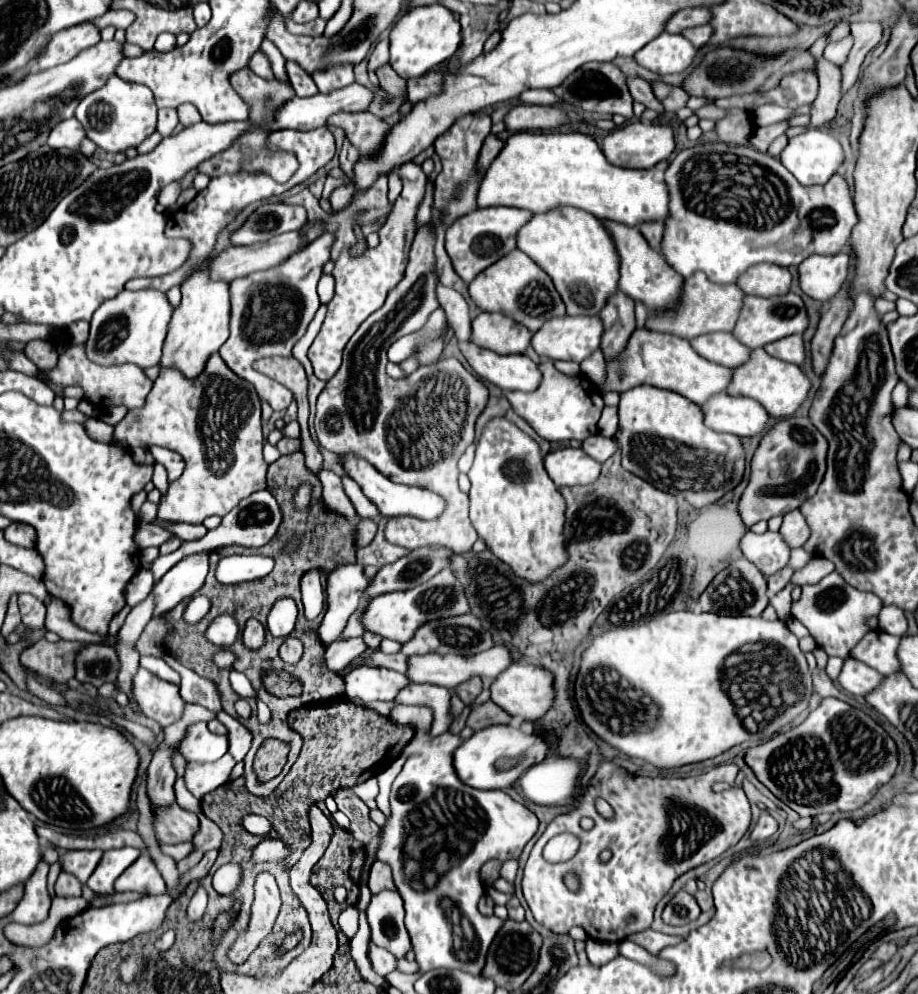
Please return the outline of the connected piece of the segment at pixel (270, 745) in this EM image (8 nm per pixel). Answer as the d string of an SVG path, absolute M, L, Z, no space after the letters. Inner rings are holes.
M265 739L255 755L255 773L261 781L273 779L281 773L285 761L287 761L289 745L277 739Z

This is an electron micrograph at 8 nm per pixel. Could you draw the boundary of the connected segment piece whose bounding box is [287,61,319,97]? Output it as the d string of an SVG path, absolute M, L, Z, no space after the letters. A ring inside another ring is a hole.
M287 61L287 75L289 75L289 79L293 83L293 89L299 97L309 97L309 95L319 93L317 85L311 79L311 75L301 65L297 65L293 61Z

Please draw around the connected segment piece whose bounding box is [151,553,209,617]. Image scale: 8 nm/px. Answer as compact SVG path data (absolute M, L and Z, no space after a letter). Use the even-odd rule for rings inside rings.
M205 553L181 559L181 563L169 569L167 575L153 585L151 593L155 598L155 609L152 617L163 615L183 599L193 597L205 583L207 573L209 573L209 561Z

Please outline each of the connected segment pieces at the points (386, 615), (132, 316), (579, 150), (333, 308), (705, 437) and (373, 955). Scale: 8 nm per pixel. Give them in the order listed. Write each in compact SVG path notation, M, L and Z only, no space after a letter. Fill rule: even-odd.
M443 569L427 583L421 583L419 587L413 587L409 591L397 591L397 593L385 593L375 599L371 599L361 613L361 625L365 631L377 633L383 639L393 639L399 643L405 643L413 637L415 629L427 621L441 619L441 617L453 617L463 615L469 611L463 587L459 581L455 581L451 569Z
M157 289L121 291L117 297L105 301L91 319L91 333L87 339L87 355L101 365L135 363L141 369L153 367L161 359L161 349L167 337L167 325L173 305L167 295Z
M531 131L513 133L507 139L503 151L497 155L497 159L487 169L485 179L479 185L477 205L479 207L509 205L509 207L527 209L531 213L543 213L543 211L551 211L557 207L577 207L577 209L593 213L597 219L617 221L629 227L637 227L645 221L665 223L669 219L669 191L661 179L653 177L653 169L623 169L623 167L611 165L605 159L601 147L595 143L595 139L591 135L583 135L577 131L571 131L571 133L531 133Z
M413 161L393 167L391 173L397 173L401 177L403 191L401 191L399 199L395 201L395 207L389 213L387 221L381 227L379 245L377 247L365 247L365 251L357 257L353 257L349 247L345 247L341 251L339 259L335 261L335 267L333 267L335 295L327 305L327 317L321 325L319 335L315 337L313 345L309 347L309 359L313 363L313 371L323 381L329 381L337 373L337 369L341 365L343 347L353 337L353 333L359 329L359 325L385 303L387 291L403 277L403 271L407 265L409 247L411 247L413 235L415 235L415 211L423 199L427 175Z
M639 385L629 391L623 391L619 401L619 431L615 433L615 439L621 445L621 463L627 471L645 479L647 483L653 483L653 487L661 491L669 491L675 497L681 495L693 507L705 507L719 501L725 493L733 491L743 479L745 449L741 445L741 439L705 427L701 407L691 403L683 395L667 389Z
M373 943L369 949L369 959L371 959L373 969L383 977L387 977L391 971L397 969L397 959L393 959L393 955L389 955L389 951L385 951Z

